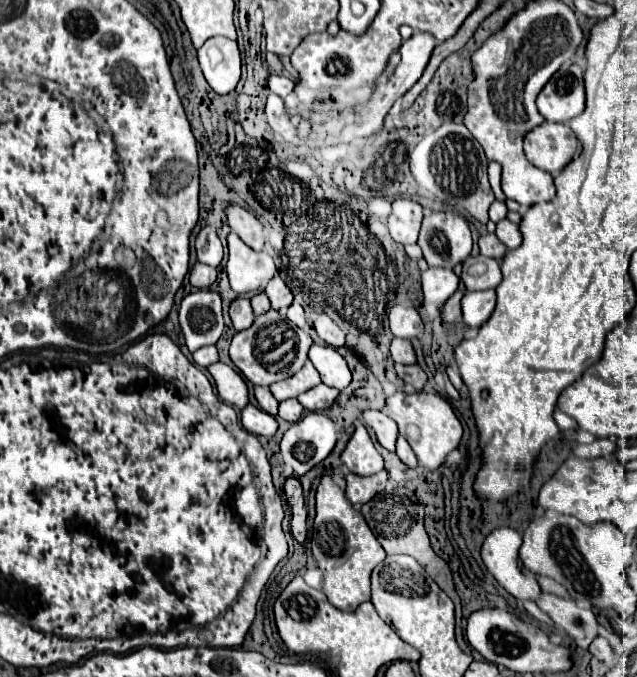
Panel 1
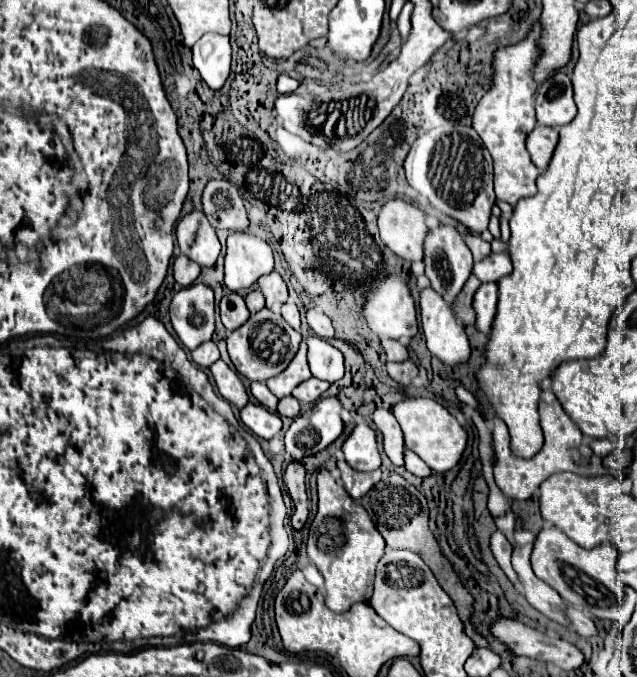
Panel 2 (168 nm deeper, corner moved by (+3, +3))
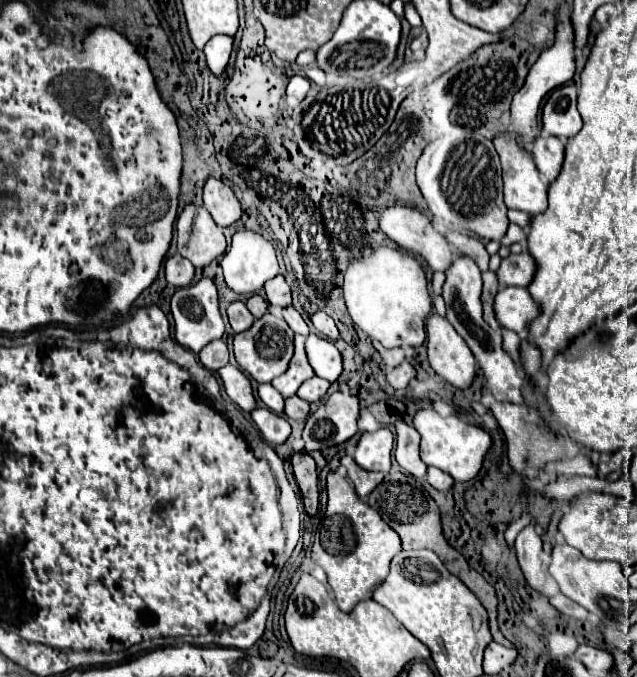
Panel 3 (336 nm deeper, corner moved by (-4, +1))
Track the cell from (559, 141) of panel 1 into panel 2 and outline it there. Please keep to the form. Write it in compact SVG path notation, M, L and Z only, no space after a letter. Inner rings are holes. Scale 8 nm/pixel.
M536 125L532 129L532 133L528 135L526 149L528 149L534 165L540 169L540 173L546 171L556 145L558 145L558 129L556 127Z

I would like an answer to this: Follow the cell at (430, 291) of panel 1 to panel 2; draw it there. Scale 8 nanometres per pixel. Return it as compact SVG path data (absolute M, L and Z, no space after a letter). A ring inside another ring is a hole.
M432 287L420 289L420 317L426 345L432 355L446 365L456 365L470 357L468 337L464 327L456 321L452 309Z

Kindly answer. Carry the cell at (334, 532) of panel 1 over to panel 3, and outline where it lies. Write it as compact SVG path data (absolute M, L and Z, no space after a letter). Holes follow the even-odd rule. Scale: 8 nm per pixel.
M335 471L327 475L327 495L327 521L321 523L315 535L311 559L325 569L339 609L351 613L359 601L369 599L385 581L391 559L401 551L401 541L379 513L357 497L353 485Z

